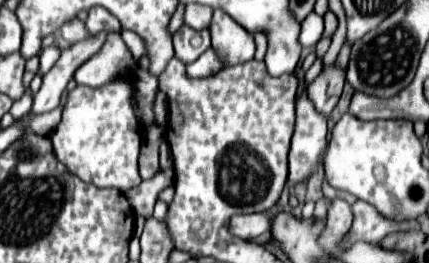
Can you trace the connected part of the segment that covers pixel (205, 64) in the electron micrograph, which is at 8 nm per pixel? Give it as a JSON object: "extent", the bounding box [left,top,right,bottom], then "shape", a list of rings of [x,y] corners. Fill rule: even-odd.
{"extent":[186,46,224,78],"shape":[[[210,46],[196,62],[192,62],[192,64],[188,64],[186,66],[186,72],[190,74],[190,76],[194,76],[194,78],[206,78],[206,76],[210,76],[210,74],[216,74],[218,70],[222,70],[224,66],[224,60],[218,56],[218,52]]]}

